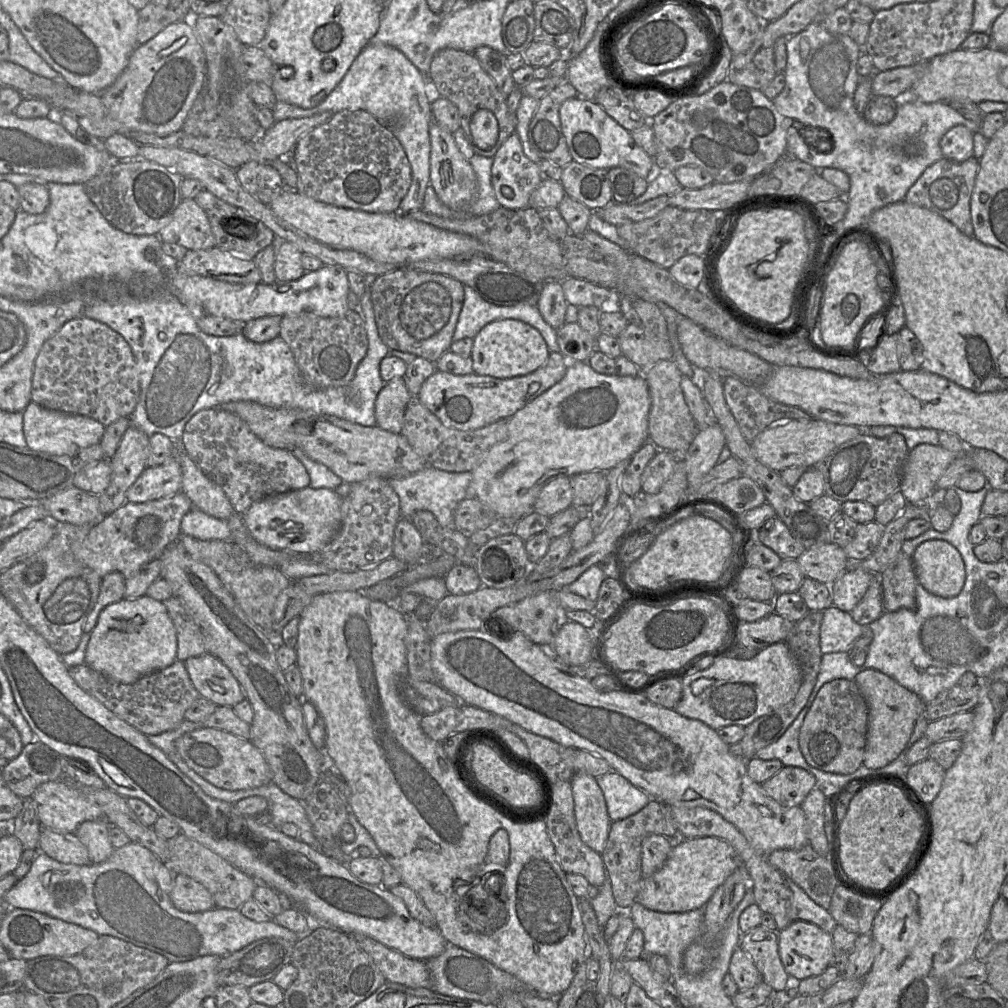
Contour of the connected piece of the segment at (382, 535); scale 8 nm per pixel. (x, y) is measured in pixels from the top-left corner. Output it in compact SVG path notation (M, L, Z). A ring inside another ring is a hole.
M372 477L362 481L351 483L350 492L342 500L341 515L342 515L342 523L338 533L335 535L332 541L318 555L311 555L311 556L319 557L320 562L322 562L331 571L347 571L347 572L357 571L368 565L378 564L393 556L394 530L395 530L397 522L401 518L401 509L400 509L399 496L391 487L388 479L382 478L382 477Z

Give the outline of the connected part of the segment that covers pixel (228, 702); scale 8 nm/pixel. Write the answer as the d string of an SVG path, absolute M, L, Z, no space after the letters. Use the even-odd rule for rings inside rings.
M204 653L184 661L191 682L201 697L217 706L233 707L246 696L229 668L216 656Z

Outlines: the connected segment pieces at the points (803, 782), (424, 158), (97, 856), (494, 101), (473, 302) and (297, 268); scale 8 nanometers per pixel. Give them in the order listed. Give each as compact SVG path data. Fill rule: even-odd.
M783 766L782 769L770 779L761 784L764 792L785 806L800 806L806 796L817 787L816 778L810 772L800 767Z
M367 44L339 84L317 106L301 108L277 101L272 114L275 122L305 118L325 111L336 113L343 109L361 109L374 115L399 140L409 160L412 180L399 205L399 212L407 214L423 208L426 189L430 185L429 127L433 117L431 103L425 92L425 77L397 48L385 44Z
M105 819L85 821L74 832L87 847L92 864L106 861L114 851L109 839L109 826Z
M444 48L434 55L428 71L428 77L435 86L435 94L447 98L458 108L461 129L463 129L465 137L472 146L475 155L494 158L506 139L515 133L517 119L516 114L509 111L506 98L498 90L491 76L483 69L479 60L472 53L454 48ZM479 109L490 110L498 122L498 140L490 150L479 149L474 144L471 134L470 120Z
M464 286L464 290L464 302L452 337L453 341L466 337L474 338L490 322L517 319L530 324L541 333L549 352L560 352L557 329L543 319L538 306L499 306L486 301L470 286Z
M278 241L274 272L278 282L287 282L299 279L305 270L302 266L303 253L299 248L287 241Z

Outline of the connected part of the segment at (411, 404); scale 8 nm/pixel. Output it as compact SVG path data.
M412 396L407 404L401 434L404 435L424 460L425 467L433 467L448 472L471 472L486 456L489 449L508 437L509 418L500 419L485 427L462 431L444 426L417 396Z

